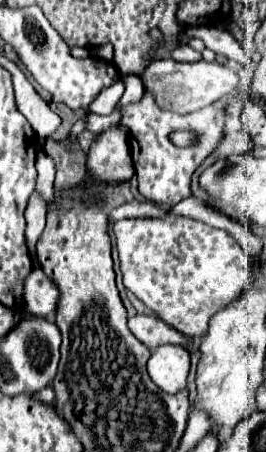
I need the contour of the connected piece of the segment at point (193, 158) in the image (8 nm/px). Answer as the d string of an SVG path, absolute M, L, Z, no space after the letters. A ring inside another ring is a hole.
M145 93L139 103L125 107L123 125L131 129L129 145L141 195L149 201L169 201L169 205L175 205L177 201L191 197L189 181L193 175L193 167L199 167L203 159L219 145L223 137L223 123L225 113L221 109L209 105L187 115L169 113L159 109L149 93ZM175 131L191 131L195 135L195 141L189 147L177 147L171 141L171 133Z

